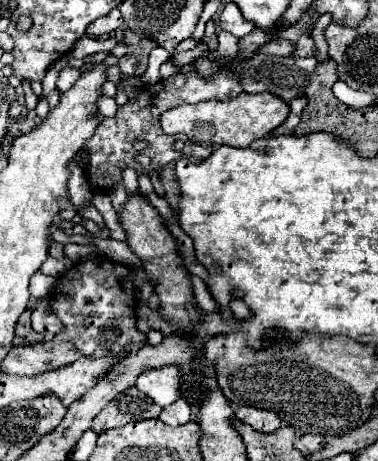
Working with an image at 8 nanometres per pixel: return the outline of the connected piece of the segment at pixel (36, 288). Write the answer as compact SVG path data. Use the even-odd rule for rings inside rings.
M36 272L36 274L32 276L32 280L30 280L30 294L32 294L30 304L38 302L42 296L46 296L46 294L52 290L52 286L54 286L52 282L54 282L54 278L44 276L42 272Z

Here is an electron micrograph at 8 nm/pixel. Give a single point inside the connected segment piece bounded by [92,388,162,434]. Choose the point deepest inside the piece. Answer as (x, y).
(132, 406)

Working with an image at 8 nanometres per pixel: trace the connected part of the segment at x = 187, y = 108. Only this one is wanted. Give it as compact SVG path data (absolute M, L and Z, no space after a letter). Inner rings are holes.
M242 92L234 100L208 100L198 106L184 104L176 110L164 112L164 118L160 120L162 130L166 134L186 134L192 142L200 146L236 146L236 148L246 148L250 142L268 136L272 130L276 130L290 114L288 102L278 98L276 94L270 92L260 92L260 94L248 94Z

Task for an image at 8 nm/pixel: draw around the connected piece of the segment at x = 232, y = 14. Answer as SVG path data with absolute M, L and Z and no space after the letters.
M230 2L220 14L220 28L232 32L236 38L242 38L254 30L254 24L242 16L240 8L234 2Z

